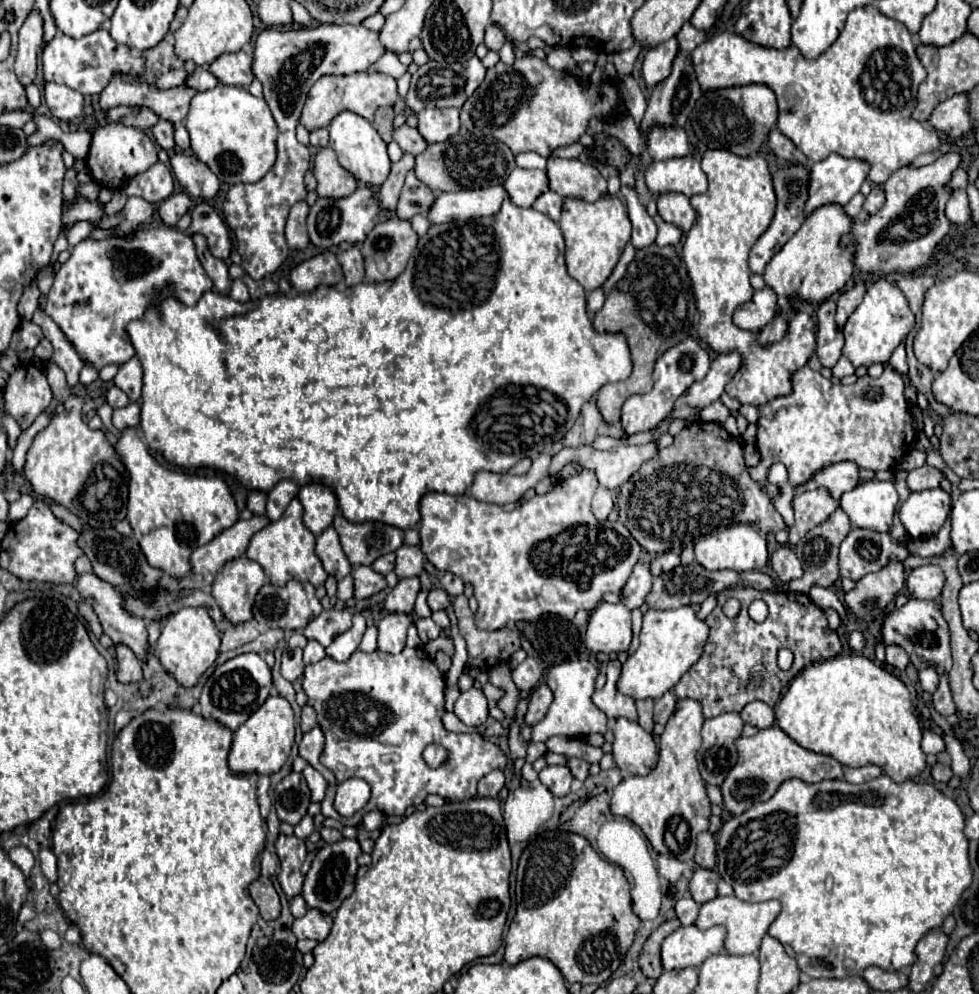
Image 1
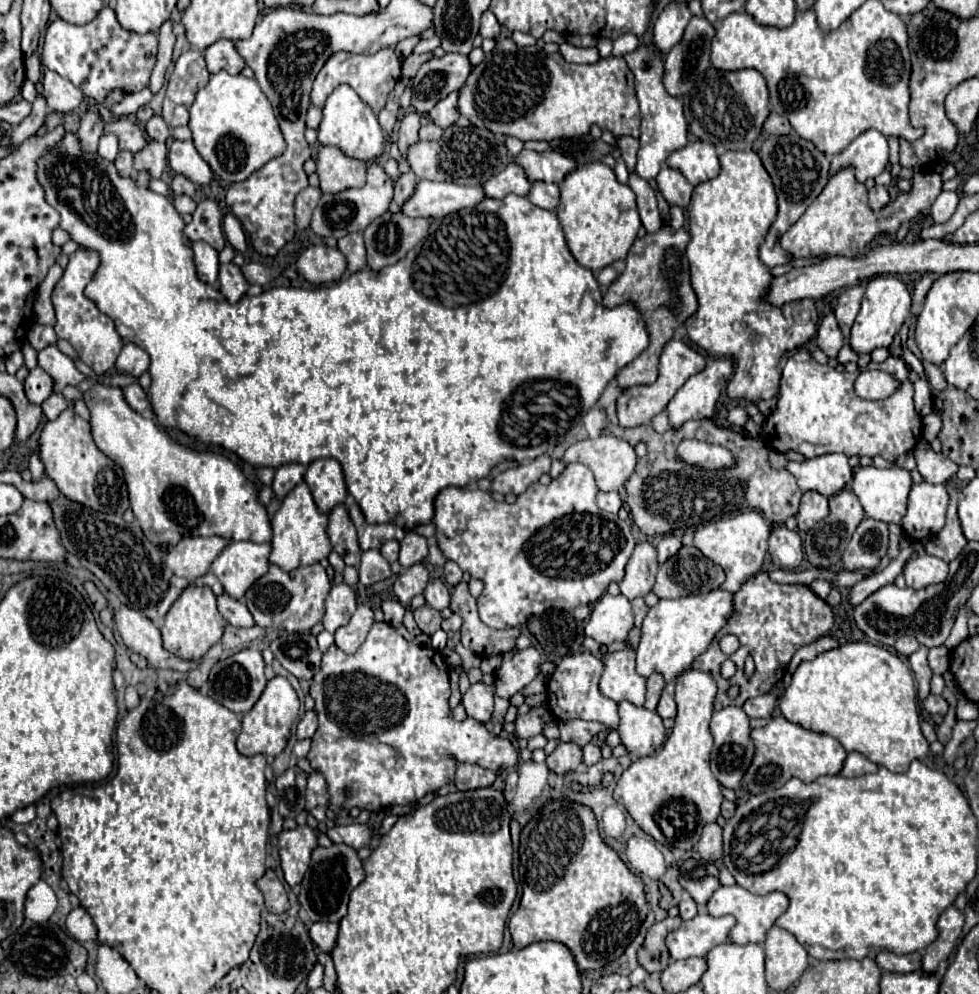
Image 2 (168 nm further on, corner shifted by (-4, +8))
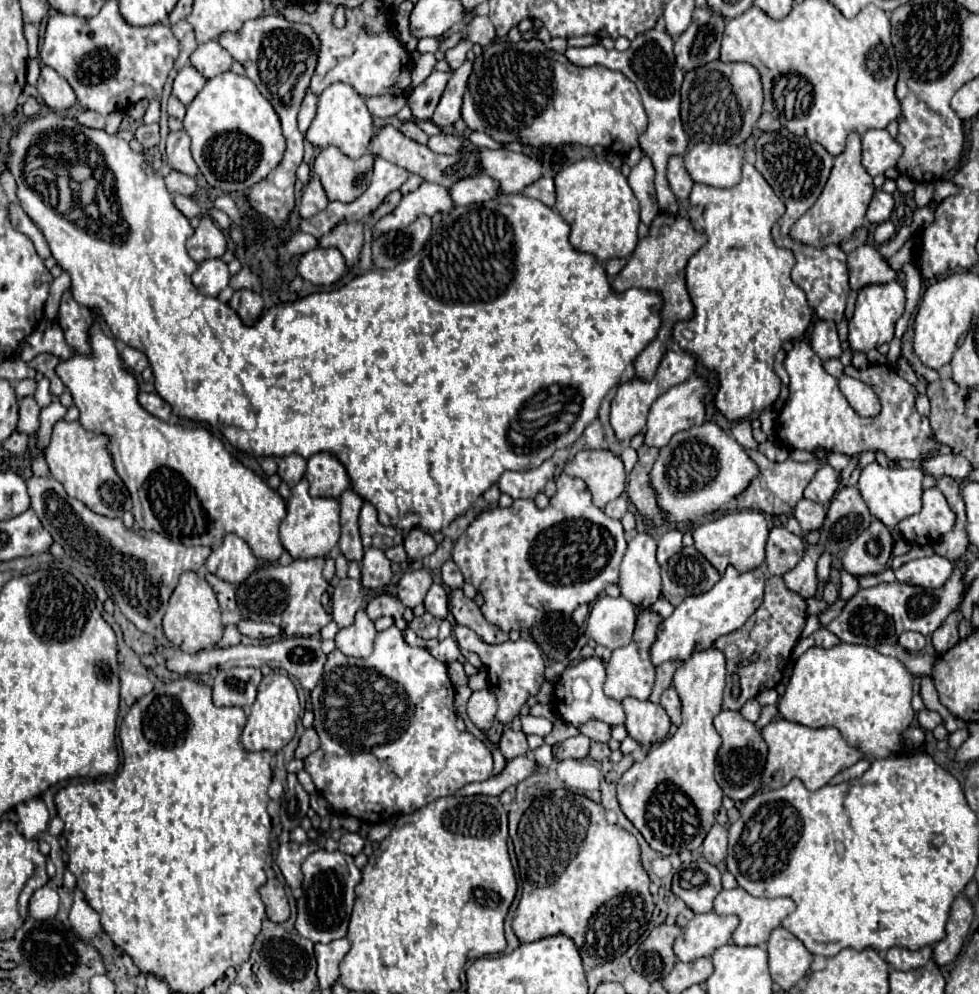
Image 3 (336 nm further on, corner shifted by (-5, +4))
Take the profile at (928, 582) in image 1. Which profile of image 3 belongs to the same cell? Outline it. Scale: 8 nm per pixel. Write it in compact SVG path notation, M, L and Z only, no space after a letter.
M932 555L932 557L908 561L894 573L896 573L896 579L906 585L918 585L924 589L942 587L952 573L952 561L940 555Z

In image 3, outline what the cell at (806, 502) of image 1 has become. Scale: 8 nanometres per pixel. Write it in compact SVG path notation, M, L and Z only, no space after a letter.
M800 499L794 509L794 517L798 519L798 523L802 527L802 533L808 535L808 533L820 529L820 525L824 523L826 507L820 503L814 503L810 499Z

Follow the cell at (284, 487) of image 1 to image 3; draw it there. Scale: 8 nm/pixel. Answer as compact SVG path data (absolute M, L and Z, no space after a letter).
M286 455L278 459L278 475L288 487L294 487L306 473L306 459L300 455Z

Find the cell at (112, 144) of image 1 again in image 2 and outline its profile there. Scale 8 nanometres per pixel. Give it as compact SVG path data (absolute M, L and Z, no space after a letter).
M113 121L105 125L105 133L115 133L119 135L119 149L129 149L133 155L137 151L141 151L147 143L145 135L141 133L141 129L137 125L133 125L131 121Z

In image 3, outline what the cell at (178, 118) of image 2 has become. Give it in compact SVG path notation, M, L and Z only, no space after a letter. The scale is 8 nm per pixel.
M170 97L170 101L168 101L168 117L174 117L174 119L182 121L184 113L186 113L186 107L176 97Z

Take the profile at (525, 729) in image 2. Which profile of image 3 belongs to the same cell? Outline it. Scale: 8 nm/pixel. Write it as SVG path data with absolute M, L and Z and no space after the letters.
M506 729L502 739L500 739L500 751L502 755L510 761L514 757L520 757L520 755L526 755L528 753L528 743L526 743L526 733L520 729L520 731L514 731L514 729Z

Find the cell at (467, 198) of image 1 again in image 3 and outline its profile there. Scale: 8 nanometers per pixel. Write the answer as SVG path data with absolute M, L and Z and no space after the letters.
M424 181L416 191L404 195L398 207L390 215L378 219L378 223L374 225L374 237L390 229L404 229L420 215L432 217L434 213L450 213L452 209L454 205L452 205L452 197L448 197L448 189Z

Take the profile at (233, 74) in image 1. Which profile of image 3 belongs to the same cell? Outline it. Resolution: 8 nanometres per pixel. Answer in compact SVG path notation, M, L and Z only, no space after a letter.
M208 41L204 45L198 45L198 49L190 55L190 63L206 77L212 79L224 71L228 71L234 63L230 53L218 43L218 41Z

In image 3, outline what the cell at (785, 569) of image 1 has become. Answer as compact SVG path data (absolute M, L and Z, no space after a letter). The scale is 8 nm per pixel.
M774 527L766 543L766 565L772 575L784 575L798 565L804 555L804 541L786 527Z

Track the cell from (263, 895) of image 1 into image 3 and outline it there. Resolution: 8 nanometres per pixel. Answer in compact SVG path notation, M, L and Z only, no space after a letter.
M276 879L268 881L266 885L262 885L260 895L262 895L262 901L266 905L266 915L268 915L270 921L282 923L282 921L288 919L288 915L290 915L288 899L286 899L284 887Z

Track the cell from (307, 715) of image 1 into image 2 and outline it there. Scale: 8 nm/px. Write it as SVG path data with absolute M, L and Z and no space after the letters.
M307 711L297 725L297 739L311 739L317 731L317 715L315 711Z

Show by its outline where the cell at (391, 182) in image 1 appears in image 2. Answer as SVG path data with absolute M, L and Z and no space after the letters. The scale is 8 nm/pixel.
M407 113L403 119L401 119L401 125L399 125L399 151L403 155L407 155L407 149L419 141L419 115L417 113Z

